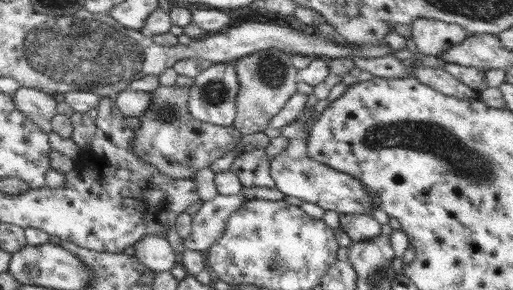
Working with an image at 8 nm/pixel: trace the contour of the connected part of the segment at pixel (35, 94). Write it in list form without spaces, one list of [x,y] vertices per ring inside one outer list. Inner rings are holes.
[[[22,87],[16,95],[16,104],[26,115],[39,123],[44,131],[55,131],[55,117],[58,115],[58,102],[54,96],[35,88]]]

